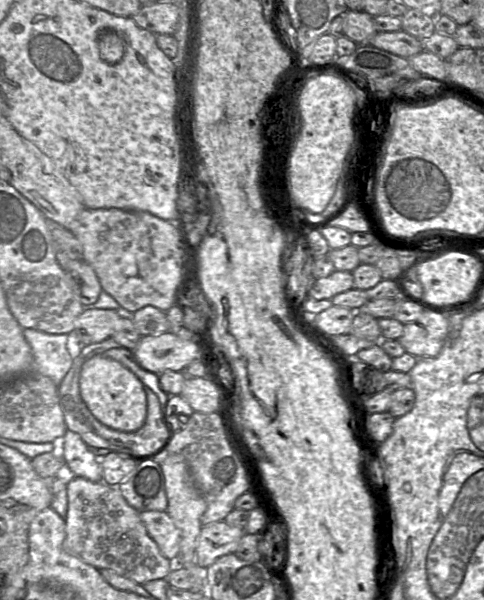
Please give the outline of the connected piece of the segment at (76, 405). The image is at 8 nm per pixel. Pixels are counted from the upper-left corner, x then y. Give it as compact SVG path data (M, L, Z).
M125 347L112 348L105 351L102 355L114 359L130 371L132 371L144 386L149 387L150 392L146 393L147 416L141 428L133 432L124 432L112 429L100 421L90 412L84 403L79 390L79 377L82 365L88 359L83 352L73 360L72 366L63 378L59 387L59 401L67 429L80 435L88 447L107 448L111 451L126 453L129 456L140 457L156 453L167 441L171 433L166 425L165 408L169 395L164 392L159 385L159 374L150 372L142 368L137 362L133 351Z

